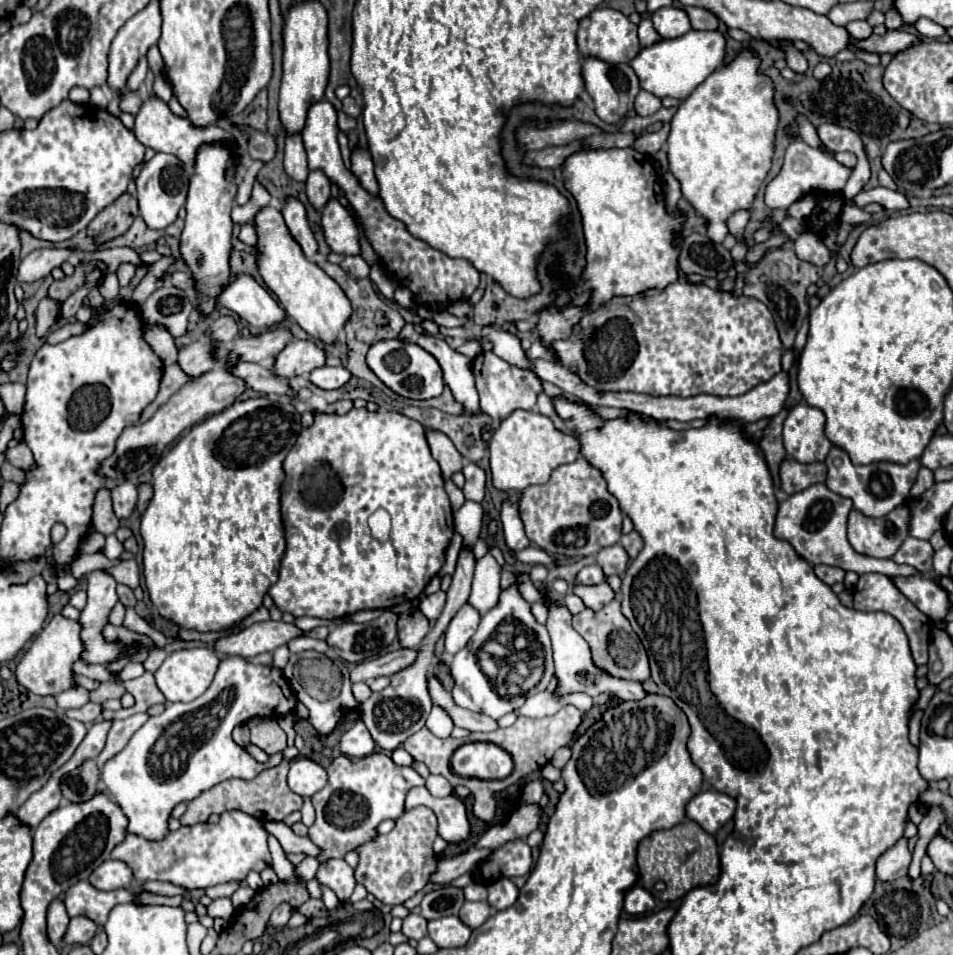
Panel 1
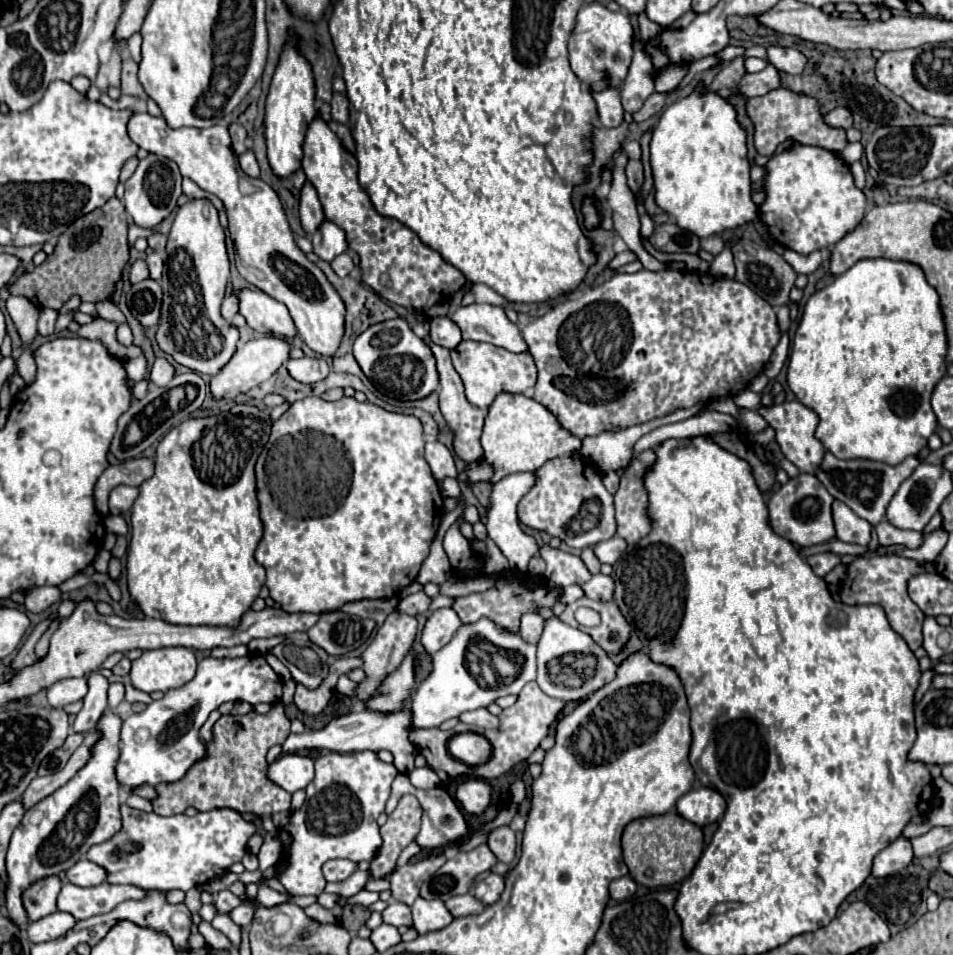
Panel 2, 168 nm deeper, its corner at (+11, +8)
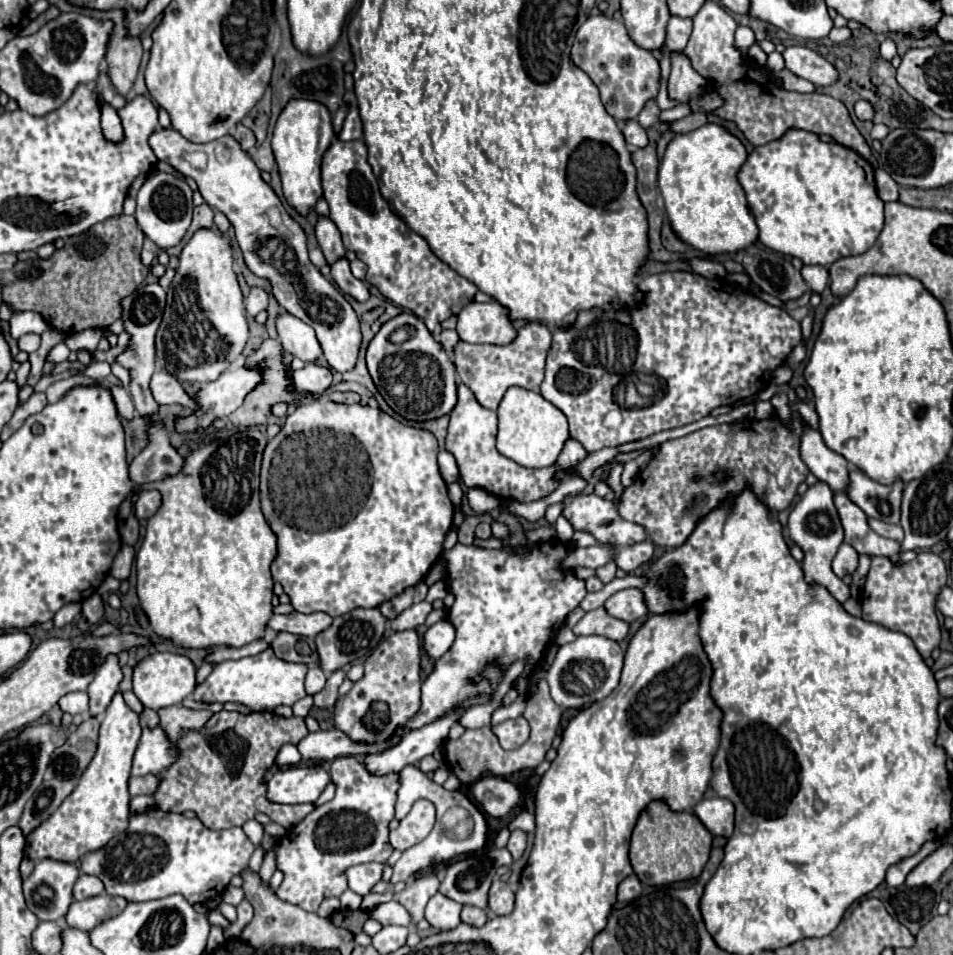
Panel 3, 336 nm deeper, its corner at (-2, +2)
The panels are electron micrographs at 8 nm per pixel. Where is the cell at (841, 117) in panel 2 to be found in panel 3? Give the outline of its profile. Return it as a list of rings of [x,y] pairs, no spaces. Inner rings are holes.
[[[858,101],[854,105],[854,113],[856,113],[856,117],[860,121],[870,121],[874,117],[874,109],[872,109],[872,105],[868,101]]]

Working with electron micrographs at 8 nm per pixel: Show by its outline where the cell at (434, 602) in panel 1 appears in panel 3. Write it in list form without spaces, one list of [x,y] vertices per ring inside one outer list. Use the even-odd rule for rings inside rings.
[[[422,601],[416,603],[412,607],[408,607],[406,611],[402,611],[394,621],[392,621],[392,629],[394,631],[404,631],[404,629],[416,629],[420,625],[424,625],[428,613],[432,611],[432,603]]]

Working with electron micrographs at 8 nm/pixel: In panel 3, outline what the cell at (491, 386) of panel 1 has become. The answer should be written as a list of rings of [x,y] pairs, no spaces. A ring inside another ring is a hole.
[[[528,323],[518,331],[518,337],[504,347],[498,345],[472,345],[460,341],[454,349],[456,357],[456,371],[464,385],[472,389],[478,403],[486,409],[496,411],[500,405],[502,395],[508,387],[524,387],[530,391],[538,391],[542,379],[544,379],[544,361],[546,353],[550,349],[552,331],[550,327],[542,323]]]

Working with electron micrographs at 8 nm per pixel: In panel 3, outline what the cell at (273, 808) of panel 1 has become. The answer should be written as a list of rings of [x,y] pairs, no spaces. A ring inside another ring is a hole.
[[[220,711],[206,723],[200,733],[188,731],[178,739],[178,749],[182,755],[160,779],[160,787],[154,793],[156,807],[168,813],[194,811],[208,829],[228,829],[244,825],[244,821],[254,819],[256,813],[266,813],[274,823],[290,829],[298,825],[314,809],[314,805],[270,803],[270,799],[266,799],[264,777],[266,771],[274,765],[280,749],[272,747],[274,741],[294,739],[294,743],[298,743],[306,735],[308,729],[302,717],[286,719],[270,711],[252,715]],[[244,739],[250,739],[248,747],[244,747]]]

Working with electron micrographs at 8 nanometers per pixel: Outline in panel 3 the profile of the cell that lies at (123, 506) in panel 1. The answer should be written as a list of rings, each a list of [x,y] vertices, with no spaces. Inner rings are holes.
[[[140,491],[136,503],[134,503],[134,515],[136,519],[150,519],[156,509],[160,507],[160,493],[158,491]]]

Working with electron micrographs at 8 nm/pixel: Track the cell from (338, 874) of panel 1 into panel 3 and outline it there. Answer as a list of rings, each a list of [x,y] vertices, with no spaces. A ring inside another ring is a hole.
[[[364,863],[364,865],[354,865],[346,871],[348,877],[348,887],[358,893],[358,895],[368,895],[370,889],[380,881],[382,877],[382,863]]]

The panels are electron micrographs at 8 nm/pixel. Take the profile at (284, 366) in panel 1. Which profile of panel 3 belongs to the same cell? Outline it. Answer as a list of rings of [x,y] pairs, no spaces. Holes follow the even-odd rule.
[[[236,363],[236,365],[230,365],[216,381],[212,383],[206,383],[202,385],[200,393],[198,393],[198,405],[200,405],[200,411],[196,411],[194,415],[190,417],[184,417],[182,421],[178,421],[176,429],[180,433],[186,433],[186,431],[192,431],[192,429],[204,429],[208,425],[212,425],[212,421],[216,417],[228,417],[230,413],[236,411],[236,407],[240,407],[246,399],[246,395],[256,389],[260,383],[262,383],[262,369],[260,367],[246,367],[244,363]]]

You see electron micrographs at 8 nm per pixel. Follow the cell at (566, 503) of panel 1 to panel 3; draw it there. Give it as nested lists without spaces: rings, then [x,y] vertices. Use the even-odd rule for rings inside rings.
[[[576,493],[576,495],[564,497],[562,503],[564,503],[562,515],[568,519],[572,529],[594,535],[594,539],[598,543],[614,543],[614,547],[624,547],[624,545],[632,545],[632,543],[638,543],[638,541],[646,539],[646,533],[640,525],[624,521],[618,515],[618,503],[614,503],[614,501],[602,499],[594,493],[588,493],[588,495],[586,493]]]

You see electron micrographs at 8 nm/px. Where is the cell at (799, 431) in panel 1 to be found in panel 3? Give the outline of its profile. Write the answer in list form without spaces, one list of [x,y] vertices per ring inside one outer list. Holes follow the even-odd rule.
[[[802,421],[800,435],[800,457],[820,481],[828,483],[832,491],[844,491],[848,483],[848,461],[828,449],[822,441],[820,431],[810,427],[808,421]]]

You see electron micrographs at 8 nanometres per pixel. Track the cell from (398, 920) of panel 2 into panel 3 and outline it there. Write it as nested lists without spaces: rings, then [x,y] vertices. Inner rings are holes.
[[[390,901],[384,905],[378,905],[370,917],[374,917],[376,921],[380,921],[382,925],[402,925],[402,927],[412,927],[410,923],[410,913],[406,911],[406,907],[402,907],[398,901]]]

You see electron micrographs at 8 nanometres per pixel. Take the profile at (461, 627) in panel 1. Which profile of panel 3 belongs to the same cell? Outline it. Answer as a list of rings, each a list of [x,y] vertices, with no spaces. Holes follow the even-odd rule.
[[[448,619],[432,625],[424,635],[424,649],[434,659],[440,659],[452,647],[452,643],[454,643],[454,625]]]

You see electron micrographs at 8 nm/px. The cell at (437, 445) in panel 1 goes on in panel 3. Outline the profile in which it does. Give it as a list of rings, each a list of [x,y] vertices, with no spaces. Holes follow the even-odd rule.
[[[440,451],[438,455],[438,465],[440,465],[440,473],[442,479],[446,483],[458,483],[460,481],[460,471],[458,471],[458,463],[454,459],[454,455],[450,455],[450,451]]]

